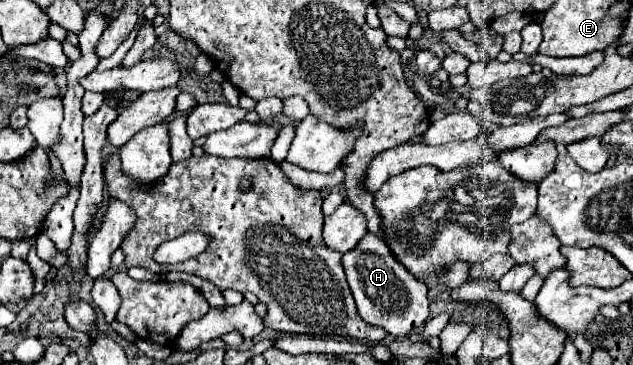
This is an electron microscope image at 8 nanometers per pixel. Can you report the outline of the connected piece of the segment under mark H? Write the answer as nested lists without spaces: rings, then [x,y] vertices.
[[[366,234],[366,238],[362,238],[362,242],[354,250],[350,250],[350,254],[344,254],[344,270],[358,306],[358,314],[364,322],[384,328],[394,338],[408,336],[410,332],[426,324],[430,314],[430,300],[426,296],[428,286],[412,278],[412,274],[400,262],[396,262],[394,254],[386,250],[382,238]]]

